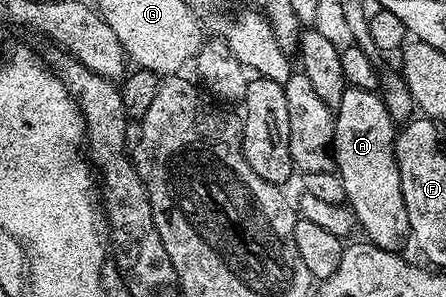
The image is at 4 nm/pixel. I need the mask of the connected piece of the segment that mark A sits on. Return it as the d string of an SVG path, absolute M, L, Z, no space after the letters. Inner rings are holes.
M346 86L343 97L335 109L335 171L340 175L345 190L344 202L357 218L357 227L365 230L364 238L373 243L380 251L402 250L405 239L410 238L407 205L403 201L401 178L397 168L397 156L393 153L395 142L395 122L385 108L382 96L377 91L368 91L359 87Z

